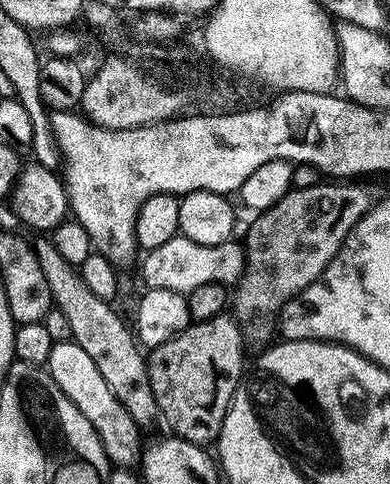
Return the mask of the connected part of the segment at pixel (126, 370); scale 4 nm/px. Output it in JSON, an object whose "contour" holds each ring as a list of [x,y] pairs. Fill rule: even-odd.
{"contour":[[[50,237],[36,238],[39,238],[33,242],[36,259],[39,260],[47,286],[51,289],[54,307],[61,310],[67,318],[70,337],[95,361],[103,380],[107,381],[116,398],[127,408],[131,418],[138,426],[148,427],[147,424],[151,423],[157,414],[160,415],[161,409],[157,403],[156,389],[154,385],[153,388],[151,386],[152,375],[148,361],[144,353],[141,354],[142,349],[132,329],[128,329],[122,318],[113,310],[112,303],[102,300],[92,292],[84,283],[78,267],[64,259]]]}

